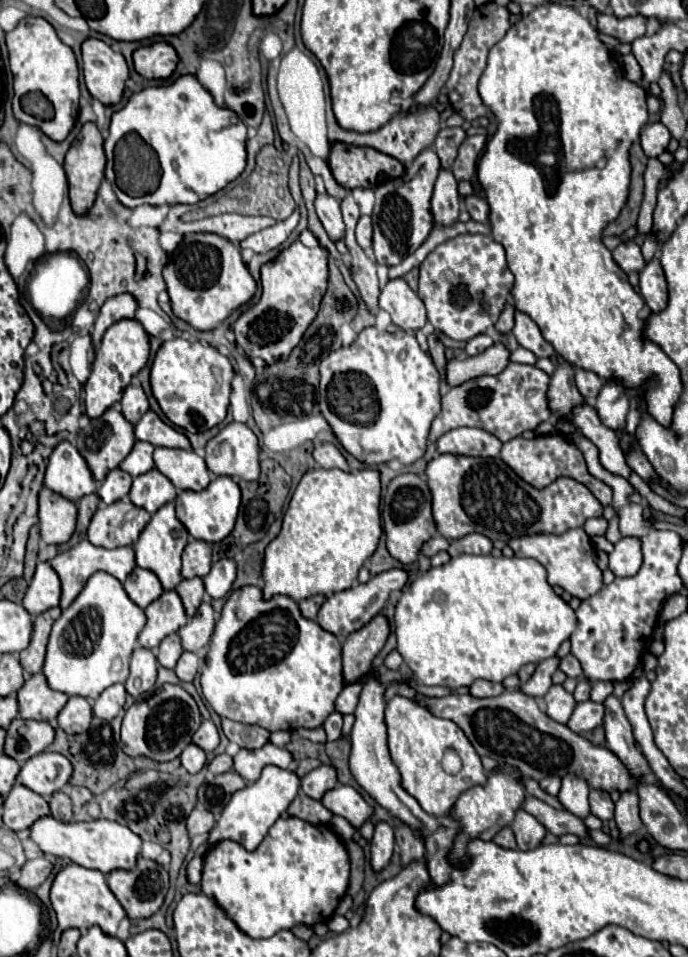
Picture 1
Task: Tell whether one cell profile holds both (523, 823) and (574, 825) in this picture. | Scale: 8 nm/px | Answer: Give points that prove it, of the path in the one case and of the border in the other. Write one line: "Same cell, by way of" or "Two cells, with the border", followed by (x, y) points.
Two cells, with the border (522, 808), (527, 813), (533, 815), (545, 827), (546, 832)

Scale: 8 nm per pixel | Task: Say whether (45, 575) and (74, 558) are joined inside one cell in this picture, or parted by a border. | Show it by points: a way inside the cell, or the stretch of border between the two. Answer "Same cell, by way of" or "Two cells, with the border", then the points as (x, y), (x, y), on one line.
Two cells, with the border (50, 562), (51, 567), (53, 567), (53, 569), (57, 571), (57, 575), (61, 580), (61, 598), (59, 606)

